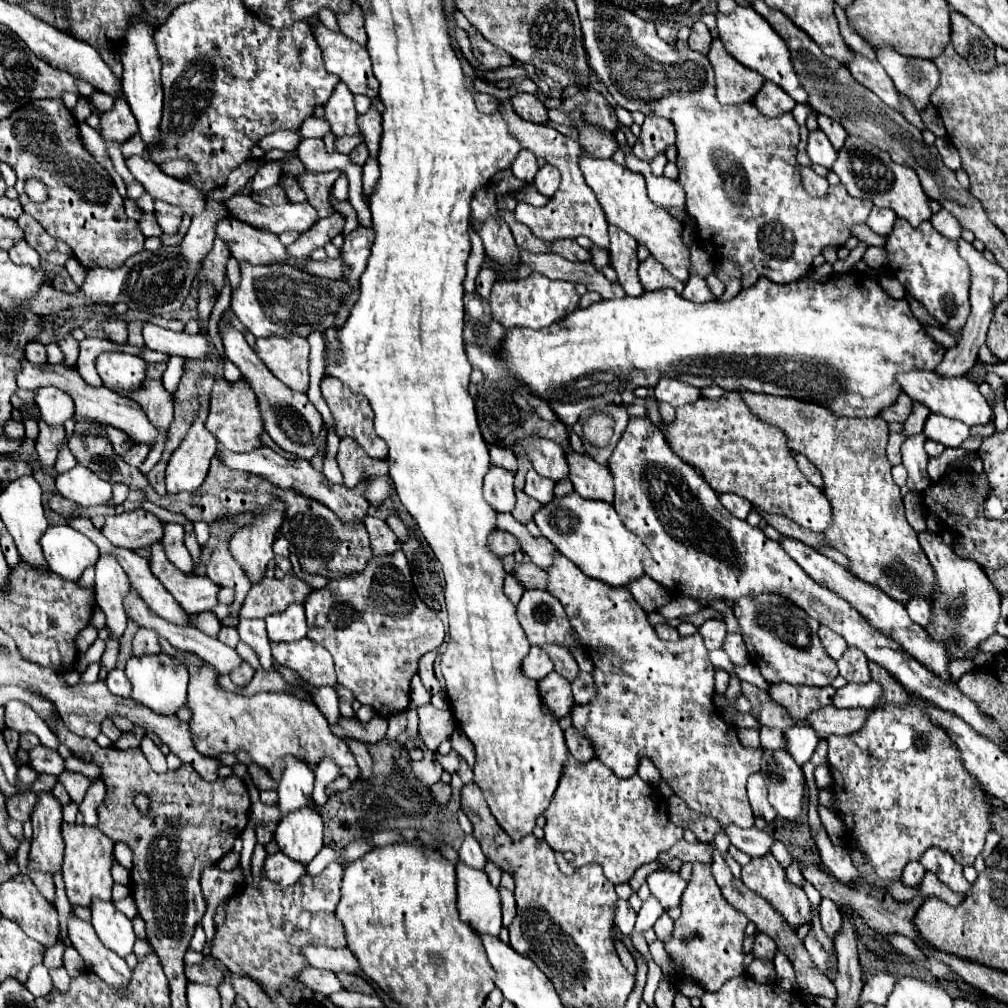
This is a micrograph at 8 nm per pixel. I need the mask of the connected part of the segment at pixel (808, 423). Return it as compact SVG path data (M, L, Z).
M744 390L740 396L758 418L784 430L792 452L804 454L822 472L822 490L832 502L834 514L834 524L824 536L836 550L850 558L854 576L878 586L900 604L906 604L912 596L922 596L930 602L934 570L920 550L916 532L906 522L900 488L890 474L892 466L886 458L888 424L878 416L836 416L826 406L790 396L768 396Z

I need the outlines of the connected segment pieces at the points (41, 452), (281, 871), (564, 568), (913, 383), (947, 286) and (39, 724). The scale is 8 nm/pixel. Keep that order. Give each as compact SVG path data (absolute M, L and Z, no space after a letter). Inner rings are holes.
M40 422L40 434L35 440L35 448L42 466L48 466L48 468L54 466L58 458L58 448L64 444L64 440L66 440L64 426L50 428L44 422Z
M272 854L272 856L266 856L266 862L264 862L264 874L280 884L282 888L290 886L292 882L296 882L302 874L306 872L306 864L302 862L292 862L286 854Z
M556 554L554 566L548 570L548 592L566 608L574 632L596 668L594 682L598 688L598 698L590 704L576 704L570 712L574 728L586 734L596 746L596 758L602 760L618 778L630 778L638 770L638 758L648 756L660 770L662 778L672 786L674 794L680 796L688 808L716 818L722 828L728 824L736 824L740 828L752 827L754 815L746 785L748 776L760 770L764 750L742 746L736 736L736 728L728 726L714 708L712 698L716 666L708 658L704 638L700 638L698 632L680 638L678 642L658 638L654 626L646 620L644 610L632 602L628 586L612 590L606 582L588 578L574 562L560 554Z
M910 370L910 372L902 372L898 376L898 384L912 400L916 400L916 402L924 404L926 408L930 408L930 412L944 414L948 418L956 418L956 420L960 420L968 426L986 424L992 416L990 404L980 394L978 386L974 386L966 376L940 378L940 374L936 374L934 370Z
M898 218L892 234L888 236L886 252L888 266L906 292L924 304L928 314L950 334L960 334L970 314L970 270L964 258L960 258L956 242L940 236L930 222L922 222L918 228L912 228L908 222L904 222L904 218Z
M12 700L6 704L6 726L18 732L32 732L38 734L40 742L48 748L58 748L58 738L56 734L48 728L48 724L36 716L36 712L18 700Z

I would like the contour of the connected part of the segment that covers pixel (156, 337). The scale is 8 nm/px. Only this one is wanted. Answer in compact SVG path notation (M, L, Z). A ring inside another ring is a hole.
M146 322L142 334L144 334L144 344L150 350L156 350L156 352L162 352L168 356L206 360L206 358L210 358L210 352L212 352L212 344L202 332L192 336L186 332L172 332L162 326Z

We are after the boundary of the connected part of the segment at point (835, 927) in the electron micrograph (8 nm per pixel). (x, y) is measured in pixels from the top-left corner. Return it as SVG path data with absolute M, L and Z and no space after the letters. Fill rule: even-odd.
M822 898L820 902L820 920L826 934L834 940L834 934L842 928L842 916L840 916L838 906L830 898Z

